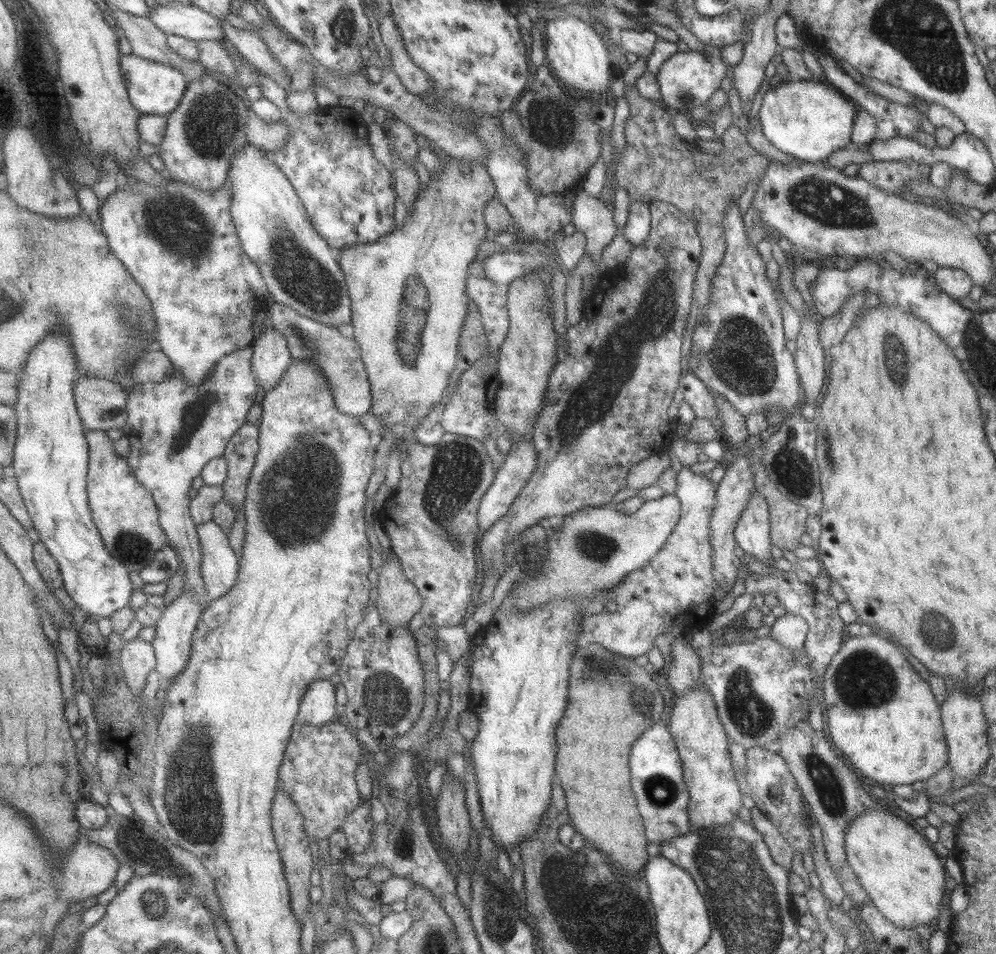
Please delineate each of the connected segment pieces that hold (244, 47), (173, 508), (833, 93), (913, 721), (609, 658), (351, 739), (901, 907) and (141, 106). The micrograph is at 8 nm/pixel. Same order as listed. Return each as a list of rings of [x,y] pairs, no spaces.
[[[222,19],[223,28],[225,28],[225,37],[240,50],[240,53],[260,72],[264,72],[267,76],[272,76],[275,82],[282,85],[289,93],[292,90],[292,74],[288,74],[288,70],[279,62],[279,59],[271,52],[269,45],[264,38],[259,36],[257,31],[241,30],[235,28],[226,19]]]
[[[253,345],[240,348],[229,357],[219,361],[217,369],[210,378],[201,384],[187,384],[183,375],[175,373],[171,378],[163,382],[136,382],[129,391],[128,423],[121,429],[123,436],[129,440],[130,455],[127,456],[137,478],[154,494],[158,508],[160,509],[160,523],[168,534],[171,544],[177,545],[180,550],[180,558],[186,566],[186,588],[191,591],[196,599],[204,606],[204,612],[213,602],[209,598],[202,575],[202,560],[204,552],[197,524],[189,512],[193,499],[189,498],[189,490],[193,486],[193,480],[199,476],[205,465],[217,457],[223,457],[226,448],[233,436],[246,423],[247,415],[255,404],[255,396],[260,391],[258,380],[253,371]]]
[[[785,80],[763,95],[758,112],[759,127],[777,150],[810,163],[825,162],[831,152],[851,148],[850,134],[857,106],[839,89],[821,80]]]
[[[871,633],[865,637],[846,636],[822,674],[823,702],[827,709],[829,738],[866,781],[878,784],[911,785],[925,781],[947,766],[947,745],[943,735],[940,707],[927,681],[907,663],[898,646]]]
[[[586,643],[583,647],[579,647],[576,650],[570,666],[570,691],[569,691],[569,705],[565,717],[561,720],[561,724],[558,728],[558,759],[556,763],[556,774],[559,775],[561,785],[565,789],[568,796],[568,809],[570,817],[572,818],[572,826],[575,831],[581,834],[584,843],[591,845],[595,850],[603,853],[605,856],[611,857],[617,864],[621,864],[627,872],[634,872],[638,874],[641,872],[641,866],[647,861],[646,846],[647,839],[644,836],[644,823],[641,820],[639,809],[636,807],[636,797],[632,792],[632,776],[627,768],[627,760],[629,760],[629,752],[632,751],[632,744],[639,738],[639,734],[643,734],[649,726],[660,722],[661,714],[663,712],[663,698],[660,691],[661,681],[657,677],[657,674],[650,674],[643,669],[643,666],[637,666],[633,663],[631,658],[626,656],[619,656],[609,652],[608,649],[603,648],[601,645],[595,643]]]
[[[300,721],[295,724],[292,740],[285,752],[279,788],[291,796],[301,809],[304,829],[311,841],[321,842],[329,839],[343,826],[347,816],[359,808],[363,798],[358,786],[356,771],[366,753],[363,744],[357,740],[354,730],[351,727],[347,728],[341,722],[329,722],[325,726],[311,726],[311,724],[302,724]]]
[[[881,809],[864,810],[855,816],[843,831],[843,849],[847,858],[846,868],[856,876],[858,883],[874,907],[889,922],[901,928],[911,928],[915,925],[927,925],[929,922],[936,922],[944,890],[944,867],[939,862],[940,856],[935,850],[929,848],[927,839],[915,831],[907,821]]]
[[[135,53],[121,55],[121,72],[128,84],[129,98],[143,114],[169,116],[179,106],[190,83],[188,76],[175,65],[154,61]]]

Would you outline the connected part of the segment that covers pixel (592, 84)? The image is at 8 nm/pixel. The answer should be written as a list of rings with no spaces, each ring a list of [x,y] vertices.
[[[557,12],[557,15],[551,20],[544,23],[545,36],[545,58],[550,62],[553,73],[564,82],[571,91],[578,94],[603,94],[607,92],[609,84],[611,84],[611,62],[607,56],[607,48],[603,46],[600,36],[595,34],[589,24],[581,21],[581,18],[573,15]]]

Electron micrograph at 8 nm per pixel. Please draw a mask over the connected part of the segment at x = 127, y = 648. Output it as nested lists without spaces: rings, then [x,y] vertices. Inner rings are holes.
[[[135,638],[124,643],[120,659],[128,685],[135,694],[139,694],[158,665],[156,648],[152,642]]]

